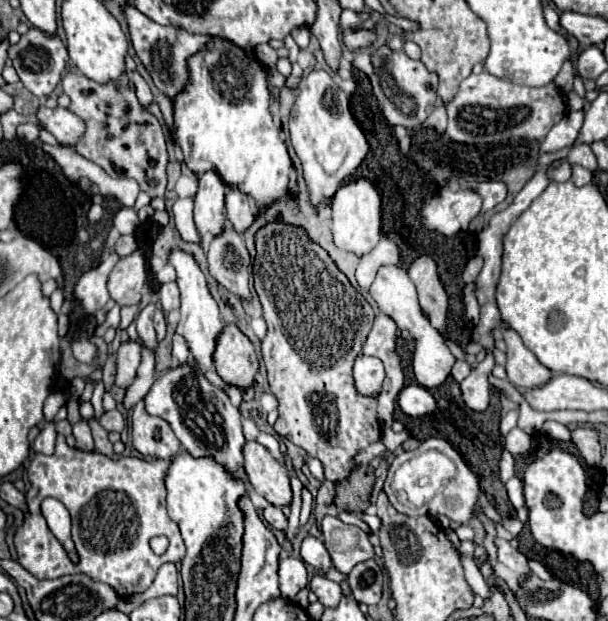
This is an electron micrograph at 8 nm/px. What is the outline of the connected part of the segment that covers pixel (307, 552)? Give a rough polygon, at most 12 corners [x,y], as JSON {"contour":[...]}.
{"contour":[[315,537],[301,545],[301,559],[317,571],[333,567],[325,545]]}

